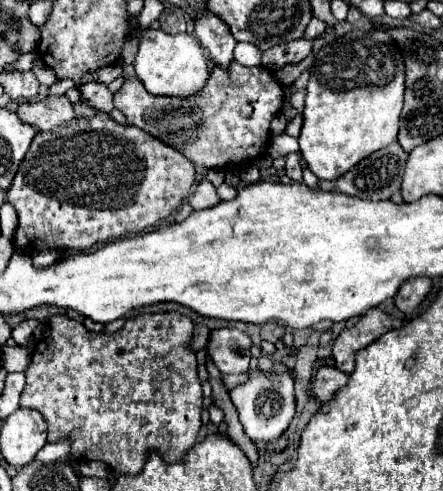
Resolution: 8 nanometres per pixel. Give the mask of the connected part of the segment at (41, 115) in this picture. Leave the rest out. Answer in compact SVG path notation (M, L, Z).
M48 96L40 102L24 102L16 108L22 122L32 124L36 130L50 130L68 124L74 118L74 106L66 96Z

